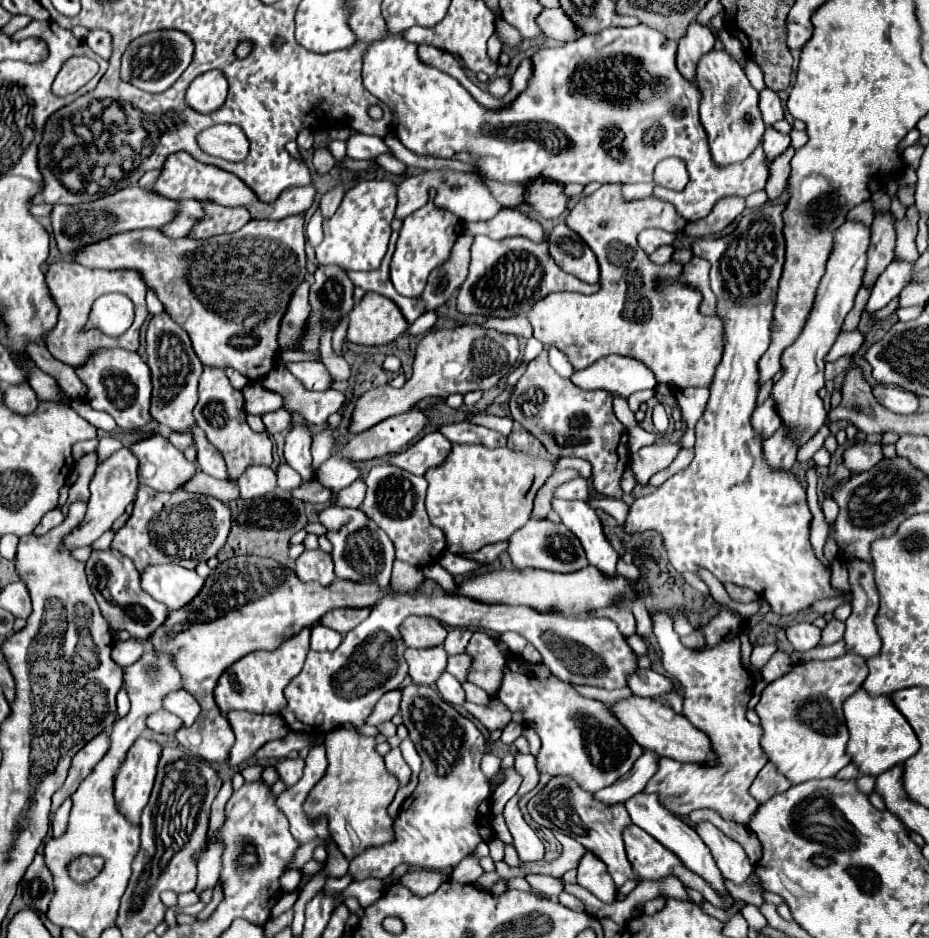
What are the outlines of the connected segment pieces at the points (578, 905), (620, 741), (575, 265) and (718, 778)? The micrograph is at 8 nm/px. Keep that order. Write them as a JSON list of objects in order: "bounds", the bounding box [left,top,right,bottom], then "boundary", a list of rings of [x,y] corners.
[{"bounds":[558,891,584,912],"boundary":[[[565,891],[561,892],[561,894],[558,896],[558,899],[562,905],[574,911],[578,912],[584,911],[584,905],[582,904],[582,902],[573,895],[566,893]]]},{"bounds":[498,655,642,793],"boundary":[[[514,655],[504,667],[498,699],[510,711],[522,709],[524,723],[534,727],[540,737],[541,748],[536,757],[538,771],[552,777],[574,777],[588,793],[612,785],[620,775],[628,773],[642,755],[642,747],[638,747],[626,729],[606,711],[604,703],[580,697],[570,683],[556,679],[542,663],[530,665]]]},{"bounds":[548,223,598,283],"boundary":[[[564,223],[556,225],[548,237],[550,255],[560,269],[584,283],[598,283],[598,261],[588,245]]]},{"bounds":[644,611,768,825],"boundary":[[[654,611],[652,613],[652,627],[654,627],[654,635],[658,639],[658,645],[662,649],[662,669],[664,675],[674,679],[680,685],[682,691],[682,715],[702,733],[710,735],[710,743],[712,749],[716,753],[716,765],[698,765],[698,763],[680,763],[668,757],[660,757],[658,761],[658,773],[654,773],[654,777],[648,781],[644,793],[656,793],[660,803],[674,815],[688,815],[696,809],[714,809],[718,811],[718,815],[726,821],[732,823],[740,823],[740,825],[748,825],[752,815],[758,809],[758,801],[754,801],[754,797],[748,793],[750,785],[754,783],[754,777],[758,775],[758,771],[768,763],[766,755],[760,747],[760,737],[762,737],[762,727],[748,723],[746,719],[746,703],[752,697],[752,673],[746,671],[740,665],[740,641],[726,641],[720,643],[714,649],[706,649],[706,651],[690,651],[680,643],[680,637],[674,633],[672,629],[672,619],[668,613],[664,611]]]}]

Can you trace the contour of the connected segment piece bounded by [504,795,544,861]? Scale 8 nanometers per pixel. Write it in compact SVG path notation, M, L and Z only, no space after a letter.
M514 795L506 807L504 807L504 819L506 825L514 837L514 847L520 855L520 861L538 861L544 857L544 845L538 839L538 835L526 825L522 819L522 813L518 809L518 795Z

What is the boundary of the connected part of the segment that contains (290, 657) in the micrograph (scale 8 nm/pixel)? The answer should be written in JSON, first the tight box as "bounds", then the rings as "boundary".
{"bounds":[214,629,310,715],"boundary":[[[302,629],[288,637],[278,649],[274,651],[254,651],[236,661],[226,669],[226,673],[218,679],[214,689],[214,699],[220,711],[226,715],[232,709],[250,711],[250,713],[280,713],[286,707],[284,687],[292,681],[294,675],[302,671],[306,653],[310,649],[310,629]]]}

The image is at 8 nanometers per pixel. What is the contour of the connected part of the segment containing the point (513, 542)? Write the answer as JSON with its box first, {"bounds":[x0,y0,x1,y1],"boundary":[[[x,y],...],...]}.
{"bounds":[508,519,588,573],"boundary":[[[548,519],[528,521],[522,529],[518,529],[510,537],[508,553],[510,553],[510,559],[516,569],[544,569],[544,571],[554,571],[554,573],[556,571],[572,573],[572,571],[580,571],[582,567],[588,565],[578,539],[562,523],[556,525],[556,523],[550,523]]]}

